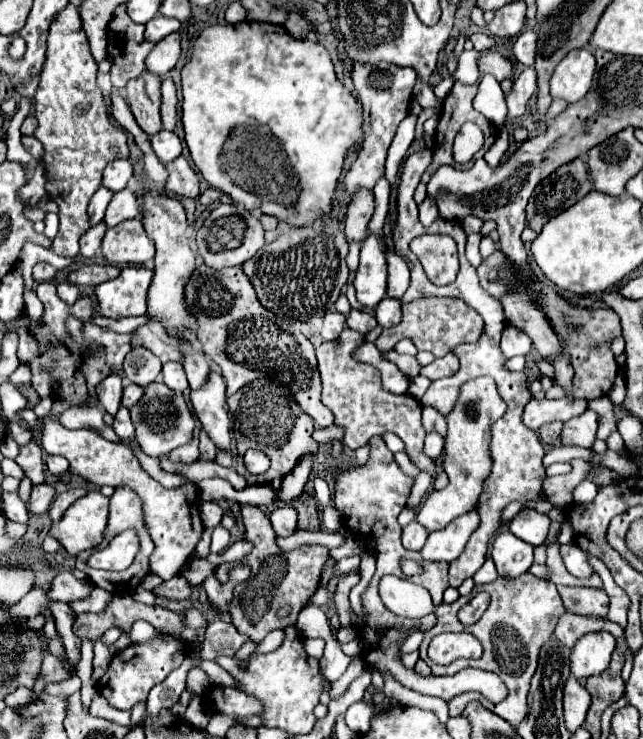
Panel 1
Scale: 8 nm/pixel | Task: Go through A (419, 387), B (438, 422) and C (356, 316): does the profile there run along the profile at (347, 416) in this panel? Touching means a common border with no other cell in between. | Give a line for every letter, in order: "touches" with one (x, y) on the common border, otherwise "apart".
A: touches (414, 397)
B: touches (421, 420)
C: touches (354, 330)

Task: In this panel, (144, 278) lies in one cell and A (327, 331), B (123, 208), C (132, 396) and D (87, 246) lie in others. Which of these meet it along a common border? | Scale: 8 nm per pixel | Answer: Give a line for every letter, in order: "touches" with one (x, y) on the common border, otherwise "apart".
A: apart
B: apart
C: apart
D: apart

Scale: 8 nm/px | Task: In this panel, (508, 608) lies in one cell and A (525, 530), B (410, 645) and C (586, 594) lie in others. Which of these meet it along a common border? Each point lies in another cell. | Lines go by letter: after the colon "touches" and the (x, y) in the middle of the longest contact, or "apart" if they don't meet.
A: apart
B: touches (422, 640)
C: touches (560, 599)

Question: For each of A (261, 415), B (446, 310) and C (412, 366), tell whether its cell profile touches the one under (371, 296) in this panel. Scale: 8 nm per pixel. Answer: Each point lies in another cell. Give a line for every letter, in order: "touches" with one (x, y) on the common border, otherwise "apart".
A: apart
B: apart
C: apart

